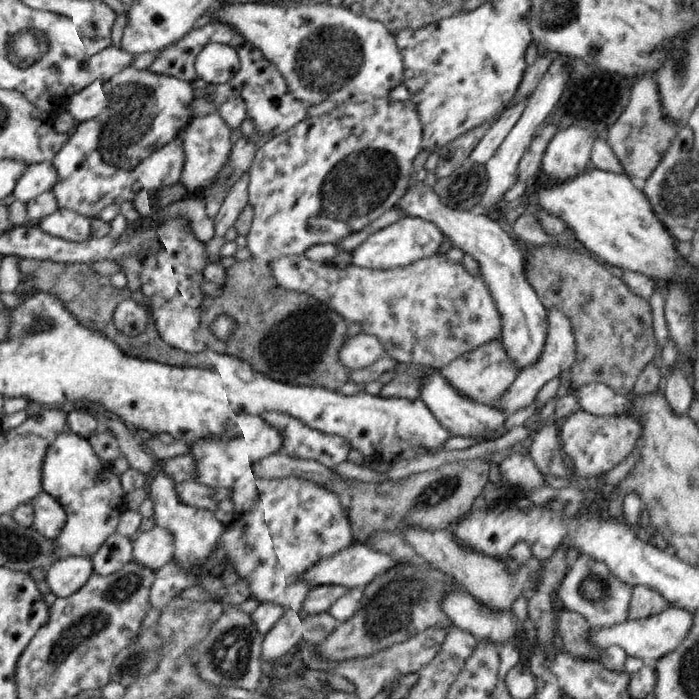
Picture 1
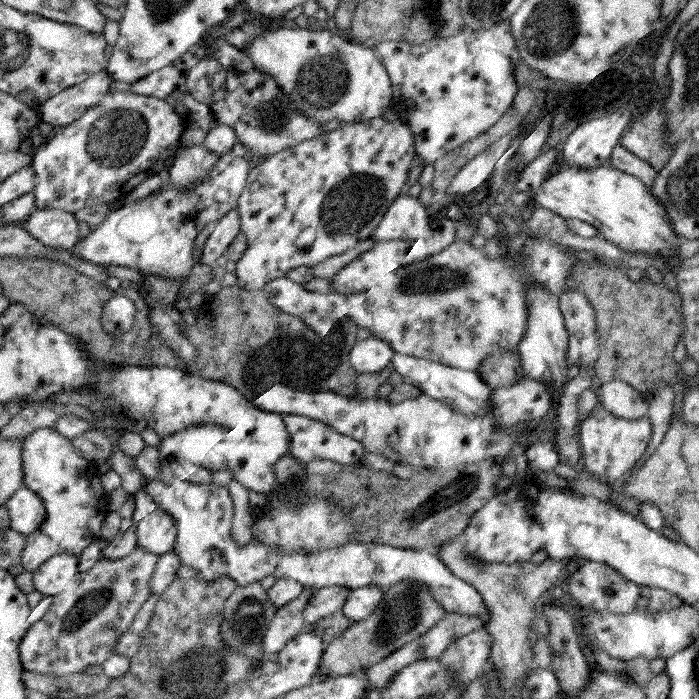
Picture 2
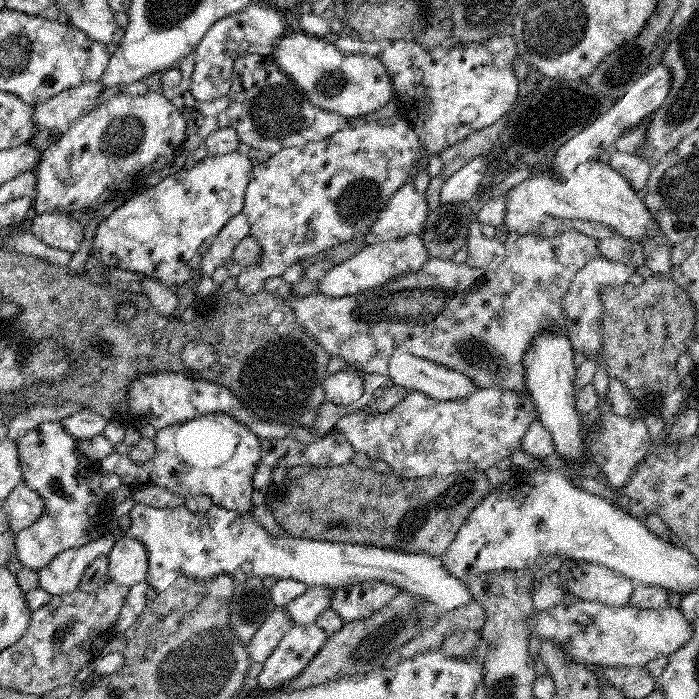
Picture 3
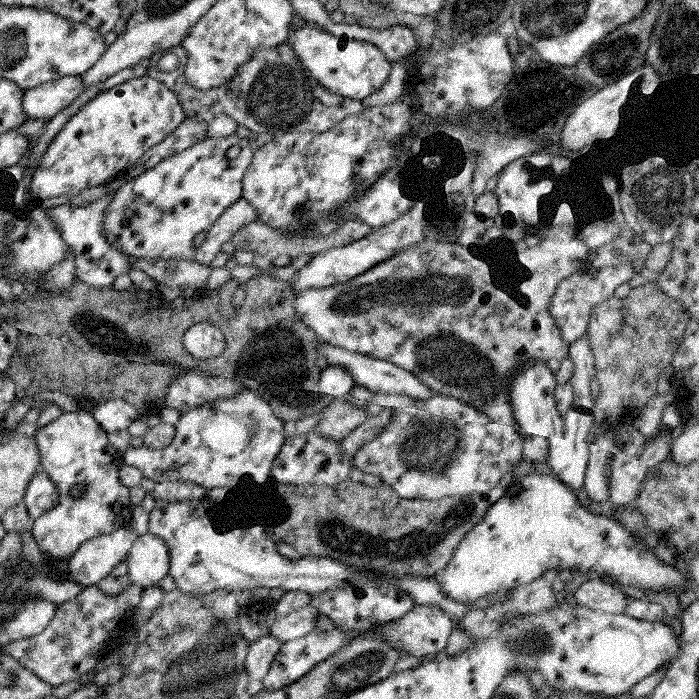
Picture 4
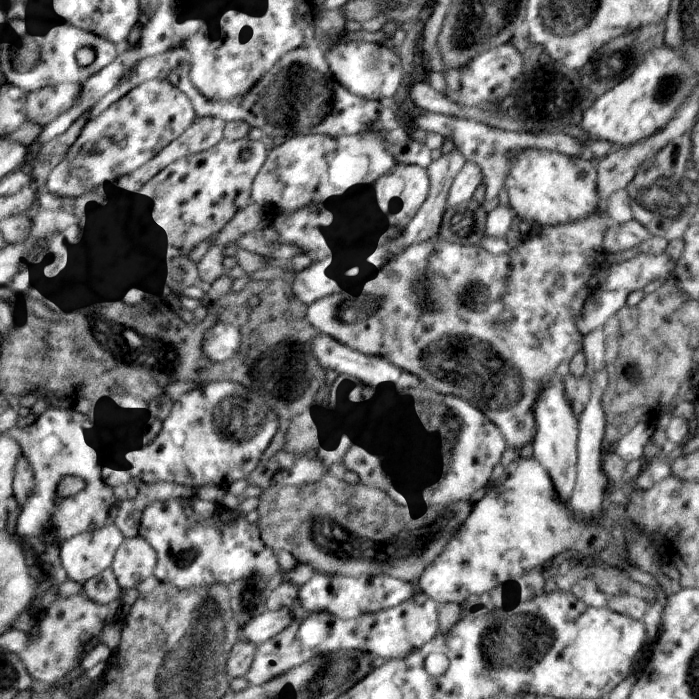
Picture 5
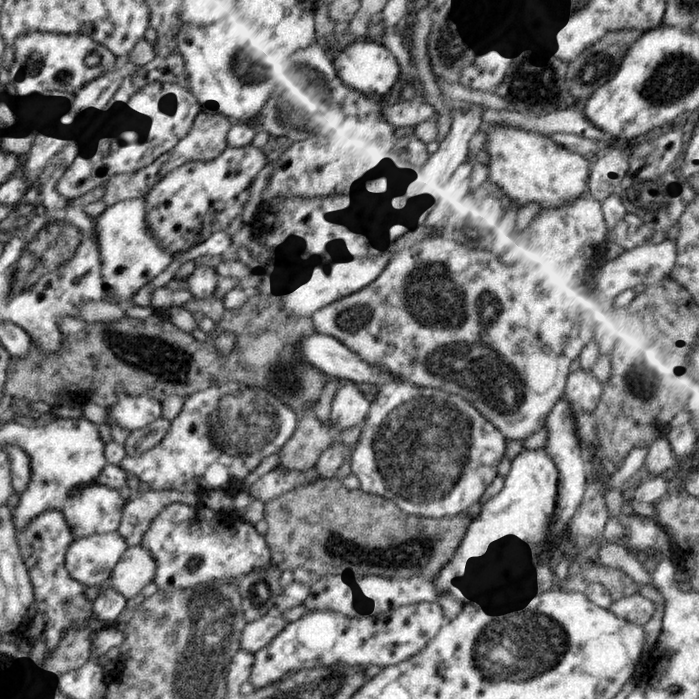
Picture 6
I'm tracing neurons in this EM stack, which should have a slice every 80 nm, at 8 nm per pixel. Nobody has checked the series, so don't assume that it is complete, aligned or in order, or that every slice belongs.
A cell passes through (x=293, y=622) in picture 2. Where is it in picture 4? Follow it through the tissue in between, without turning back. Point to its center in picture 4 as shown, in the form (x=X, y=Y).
(x=260, y=658)

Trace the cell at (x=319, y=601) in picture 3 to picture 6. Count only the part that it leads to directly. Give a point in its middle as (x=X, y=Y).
(x=257, y=635)

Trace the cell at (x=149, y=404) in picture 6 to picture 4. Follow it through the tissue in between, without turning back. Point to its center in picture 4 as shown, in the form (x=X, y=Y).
(x=114, y=416)

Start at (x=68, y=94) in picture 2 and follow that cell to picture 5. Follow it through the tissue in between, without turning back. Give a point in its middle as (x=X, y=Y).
(x=44, y=106)

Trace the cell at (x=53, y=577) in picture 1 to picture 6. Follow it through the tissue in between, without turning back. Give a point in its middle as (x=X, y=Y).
(x=91, y=561)

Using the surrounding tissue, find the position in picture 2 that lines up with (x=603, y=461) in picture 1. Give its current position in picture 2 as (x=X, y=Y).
(x=620, y=460)

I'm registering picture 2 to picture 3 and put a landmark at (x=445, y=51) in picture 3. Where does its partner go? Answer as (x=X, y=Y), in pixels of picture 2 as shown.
(x=442, y=51)

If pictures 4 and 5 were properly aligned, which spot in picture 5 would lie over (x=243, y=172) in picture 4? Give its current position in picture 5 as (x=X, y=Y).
(x=256, y=175)

